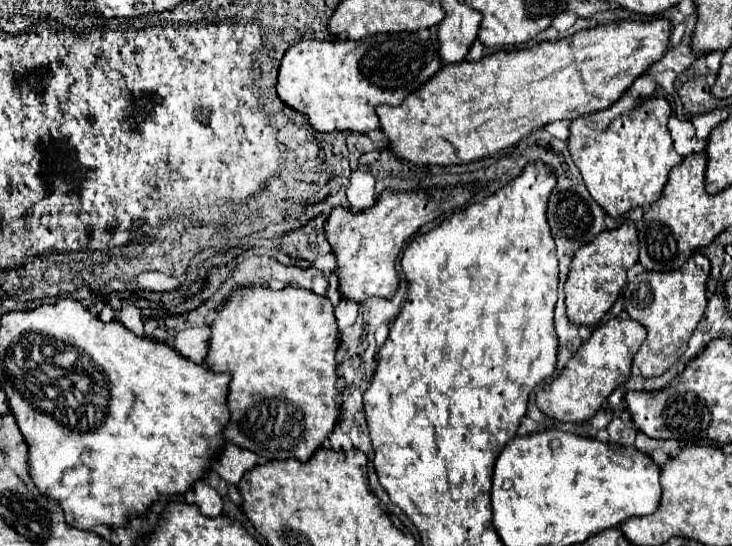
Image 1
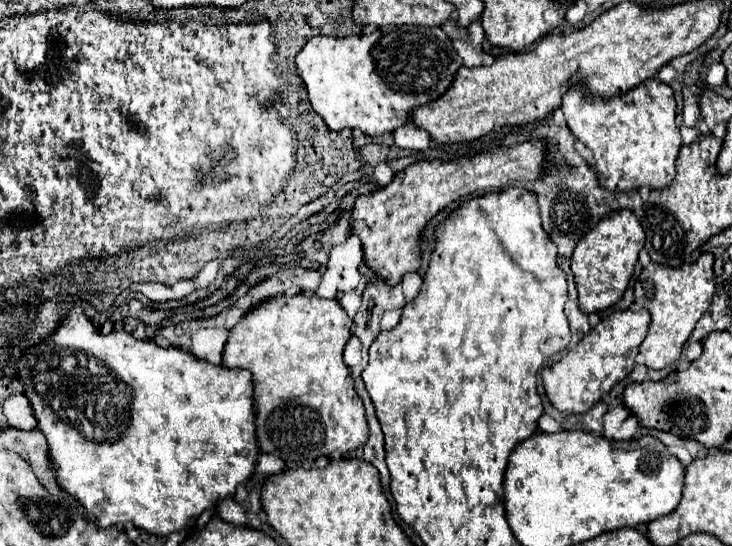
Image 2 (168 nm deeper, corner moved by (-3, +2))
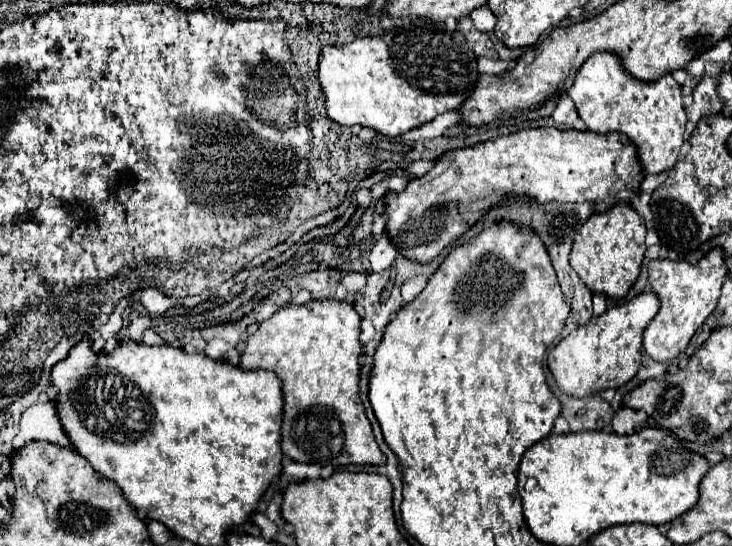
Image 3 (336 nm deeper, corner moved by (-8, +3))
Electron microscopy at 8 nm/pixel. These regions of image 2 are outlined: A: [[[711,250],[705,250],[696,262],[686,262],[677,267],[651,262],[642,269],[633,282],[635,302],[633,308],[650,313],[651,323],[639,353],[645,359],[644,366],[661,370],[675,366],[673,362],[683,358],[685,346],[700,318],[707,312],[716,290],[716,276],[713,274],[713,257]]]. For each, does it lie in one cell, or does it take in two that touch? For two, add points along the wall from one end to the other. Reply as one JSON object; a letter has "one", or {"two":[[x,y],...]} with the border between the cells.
{"A":"one"}

